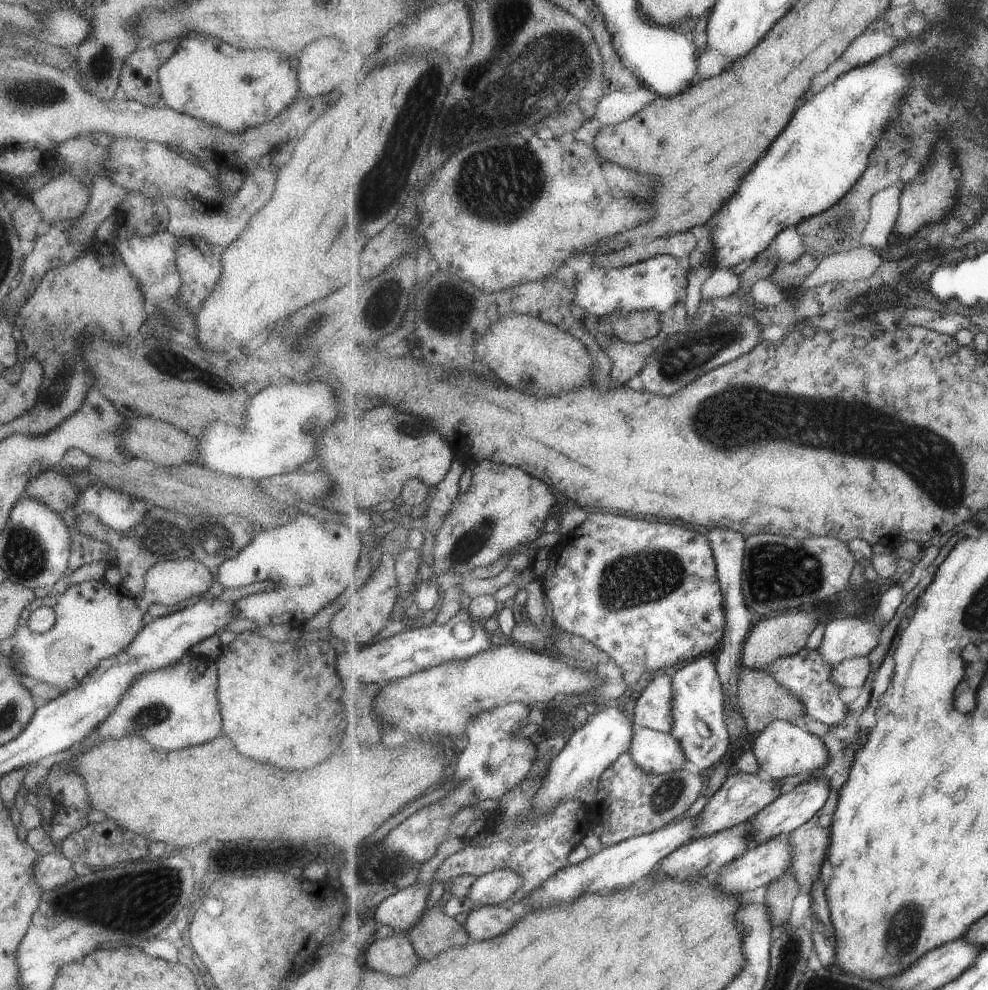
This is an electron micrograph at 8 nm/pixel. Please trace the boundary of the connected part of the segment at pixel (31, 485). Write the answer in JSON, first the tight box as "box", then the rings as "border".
{"box":[25,469,78,515],"border":[[[52,469],[32,478],[25,489],[26,498],[42,502],[60,515],[76,504],[78,494],[66,474]]]}

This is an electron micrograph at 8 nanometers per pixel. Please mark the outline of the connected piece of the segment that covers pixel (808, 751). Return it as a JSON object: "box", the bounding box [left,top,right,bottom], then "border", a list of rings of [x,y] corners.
{"box":[752,720,832,780],"border":[[[775,720],[752,741],[752,750],[760,759],[762,771],[766,775],[780,780],[786,776],[794,776],[803,772],[814,777],[817,770],[826,768],[832,760],[831,751],[822,737],[791,722],[781,720]]]}

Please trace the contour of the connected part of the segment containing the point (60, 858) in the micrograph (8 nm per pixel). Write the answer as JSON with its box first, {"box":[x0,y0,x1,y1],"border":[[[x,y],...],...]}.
{"box":[34,850,76,890],"border":[[[58,850],[46,855],[39,855],[34,862],[34,880],[45,890],[52,890],[70,882],[76,878],[76,872],[72,868],[73,862],[68,860]]]}

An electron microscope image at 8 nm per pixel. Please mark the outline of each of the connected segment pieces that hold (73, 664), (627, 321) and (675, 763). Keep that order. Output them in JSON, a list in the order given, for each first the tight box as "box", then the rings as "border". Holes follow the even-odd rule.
[{"box":[4,579,152,692],"border":[[[101,579],[98,581],[89,581],[82,582],[81,584],[72,584],[70,587],[64,592],[64,594],[57,595],[47,595],[44,598],[36,598],[32,600],[24,610],[22,610],[22,615],[20,616],[20,622],[18,622],[18,626],[16,626],[16,632],[14,635],[4,643],[6,646],[6,651],[9,652],[10,658],[16,658],[18,660],[18,664],[16,664],[16,668],[20,670],[20,674],[23,677],[34,678],[34,680],[38,680],[38,682],[44,682],[44,684],[48,684],[48,686],[54,686],[54,688],[58,688],[60,692],[68,692],[68,690],[72,690],[76,688],[76,686],[80,685],[80,682],[92,671],[94,671],[100,664],[101,661],[105,659],[116,657],[120,652],[124,652],[130,646],[132,640],[136,637],[136,634],[140,633],[140,630],[145,626],[144,624],[144,615],[149,611],[149,608],[152,606],[152,600],[150,600],[150,596],[140,596],[140,598],[132,595],[129,591],[123,588],[122,584],[119,586],[115,586],[109,584],[105,579]],[[41,606],[49,606],[51,610],[54,610],[56,613],[56,624],[51,630],[48,632],[32,632],[28,627],[28,618],[30,618],[30,614],[35,610],[38,610]]]},{"box":[611,310,662,344],"border":[[[654,310],[646,312],[634,312],[628,318],[624,318],[626,314],[620,314],[618,326],[612,328],[611,334],[626,344],[640,344],[648,340],[654,339],[660,330],[662,330],[661,314]],[[622,317],[624,320],[622,320]],[[618,334],[618,336],[615,335]]]},{"box":[630,725,689,775],"border":[[[636,725],[630,751],[640,766],[659,775],[689,766],[682,743],[672,733]]]}]

